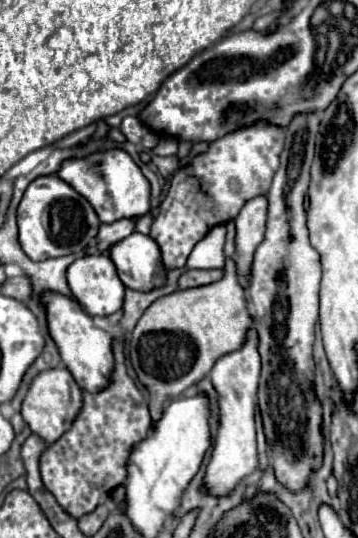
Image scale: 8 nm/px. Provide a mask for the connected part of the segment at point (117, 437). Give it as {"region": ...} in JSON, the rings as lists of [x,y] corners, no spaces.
{"region":[[[115,341],[113,349],[115,369],[111,383],[95,395],[83,393],[83,409],[71,429],[41,455],[41,477],[47,481],[47,489],[55,495],[59,505],[77,519],[91,513],[99,503],[105,503],[111,497],[113,487],[125,481],[131,447],[141,443],[151,427],[147,399],[143,393],[139,395],[139,389],[127,375],[123,343]]]}

